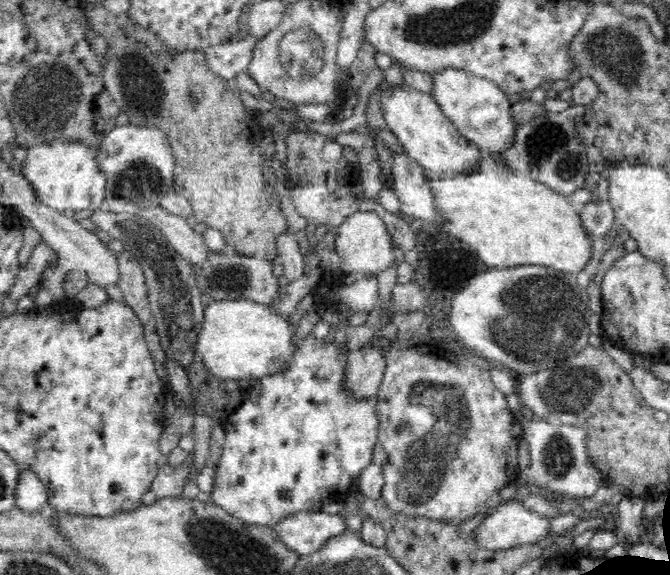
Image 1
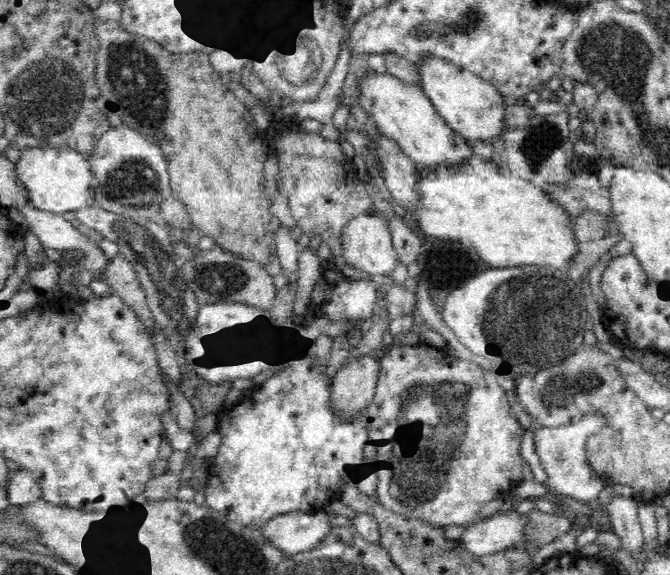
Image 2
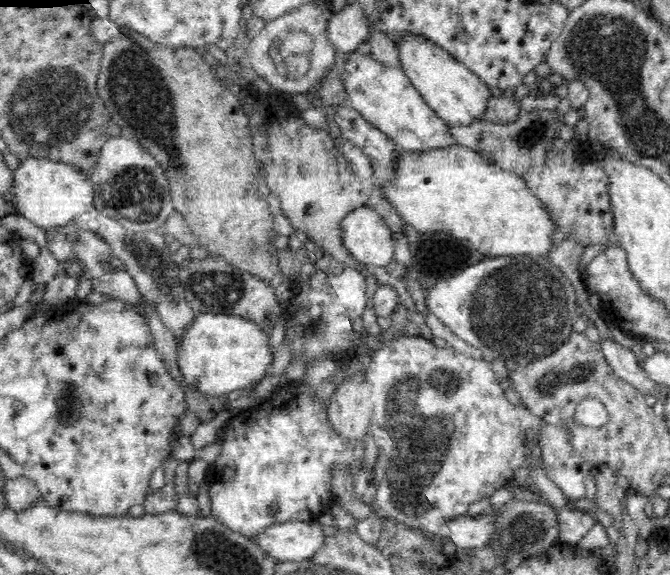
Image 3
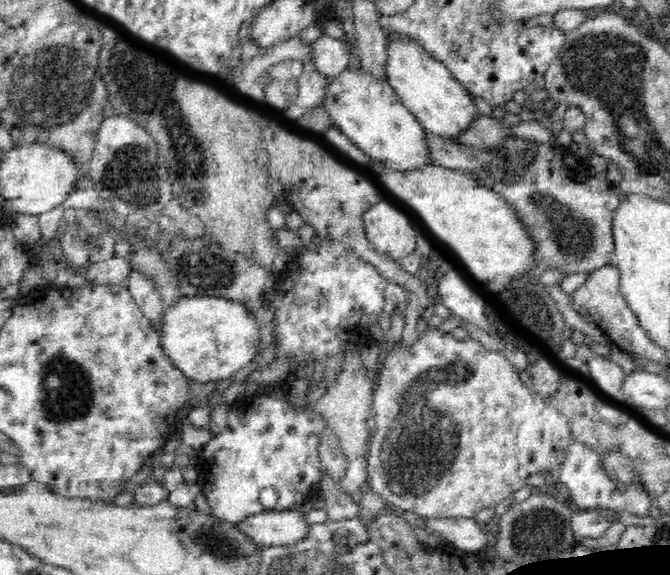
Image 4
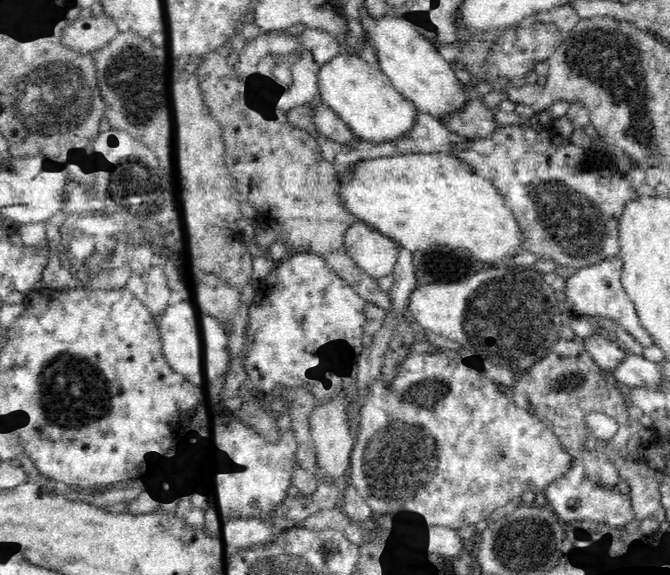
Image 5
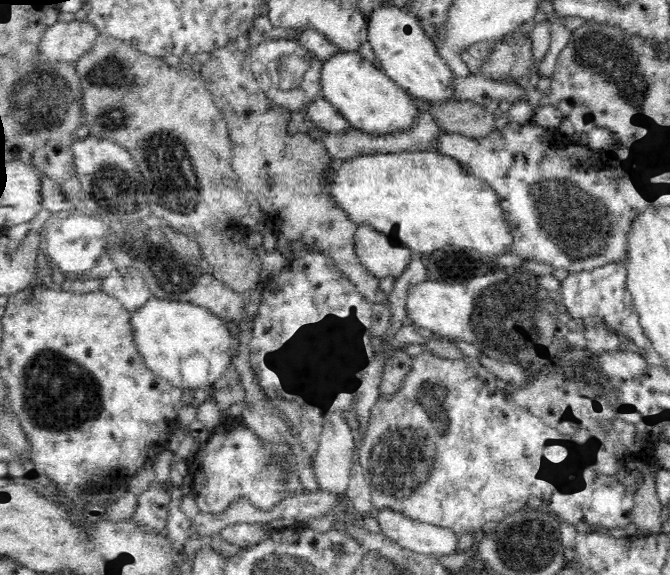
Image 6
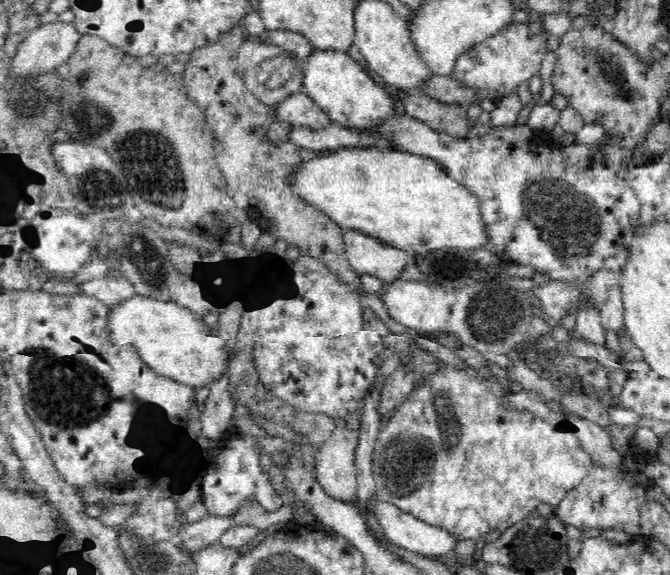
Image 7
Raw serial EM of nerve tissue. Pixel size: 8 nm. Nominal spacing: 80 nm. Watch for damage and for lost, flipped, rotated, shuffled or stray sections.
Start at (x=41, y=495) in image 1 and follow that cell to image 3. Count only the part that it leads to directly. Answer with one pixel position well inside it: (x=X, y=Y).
(x=22, y=494)

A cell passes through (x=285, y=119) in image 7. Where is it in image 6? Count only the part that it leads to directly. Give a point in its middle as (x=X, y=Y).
(x=322, y=112)

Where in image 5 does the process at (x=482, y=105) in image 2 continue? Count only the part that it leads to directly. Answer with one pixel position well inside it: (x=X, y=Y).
(x=431, y=83)

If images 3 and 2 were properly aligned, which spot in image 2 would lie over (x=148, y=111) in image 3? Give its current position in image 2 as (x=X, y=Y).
(x=142, y=102)

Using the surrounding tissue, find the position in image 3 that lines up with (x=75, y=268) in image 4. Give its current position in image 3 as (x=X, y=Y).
(x=77, y=283)

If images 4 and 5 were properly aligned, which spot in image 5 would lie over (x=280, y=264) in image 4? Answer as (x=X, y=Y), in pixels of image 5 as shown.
(x=260, y=277)

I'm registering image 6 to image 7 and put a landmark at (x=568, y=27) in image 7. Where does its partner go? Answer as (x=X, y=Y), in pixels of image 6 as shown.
(x=577, y=27)

